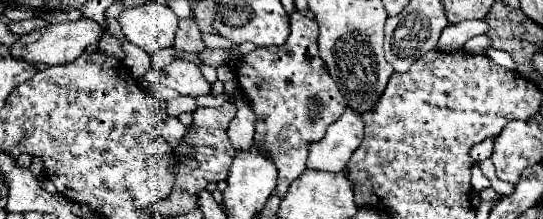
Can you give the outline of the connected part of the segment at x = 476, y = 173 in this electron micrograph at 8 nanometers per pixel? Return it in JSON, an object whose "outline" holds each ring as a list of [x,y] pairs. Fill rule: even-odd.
{"outline":[[[475,162],[473,164],[473,168],[471,168],[471,174],[473,174],[473,180],[471,180],[471,186],[473,186],[473,190],[483,190],[483,188],[487,188],[489,186],[489,180],[481,174],[481,168],[479,168],[479,162]]]}

